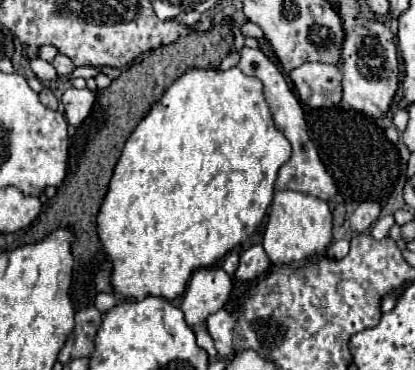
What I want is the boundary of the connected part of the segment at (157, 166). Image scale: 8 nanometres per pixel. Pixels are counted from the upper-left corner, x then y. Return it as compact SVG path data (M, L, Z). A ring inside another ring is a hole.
M233 66L229 70L219 70L219 68L211 68L211 70L185 70L185 74L179 76L163 92L163 96L151 106L151 110L147 112L147 116L137 124L137 128L133 130L133 134L125 142L123 154L121 154L121 158L119 158L115 170L113 170L109 192L107 192L105 200L103 200L103 206L101 206L99 216L97 216L99 238L103 242L103 248L105 248L107 256L113 262L113 274L111 274L113 290L119 292L119 294L123 294L123 296L127 296L127 298L135 298L135 300L151 296L151 294L161 294L167 300L183 296L183 292L187 288L187 282L189 282L189 278L191 278L191 274L195 270L199 270L201 266L203 268L213 266L231 248L235 248L247 236L251 236L255 232L255 228L261 224L267 208L271 206L271 198L273 198L273 192L275 192L277 172L289 160L289 156L291 156L291 144L287 142L285 134L273 122L273 114L271 114L269 104L265 100L263 84L259 82L259 78L243 74L237 66Z

